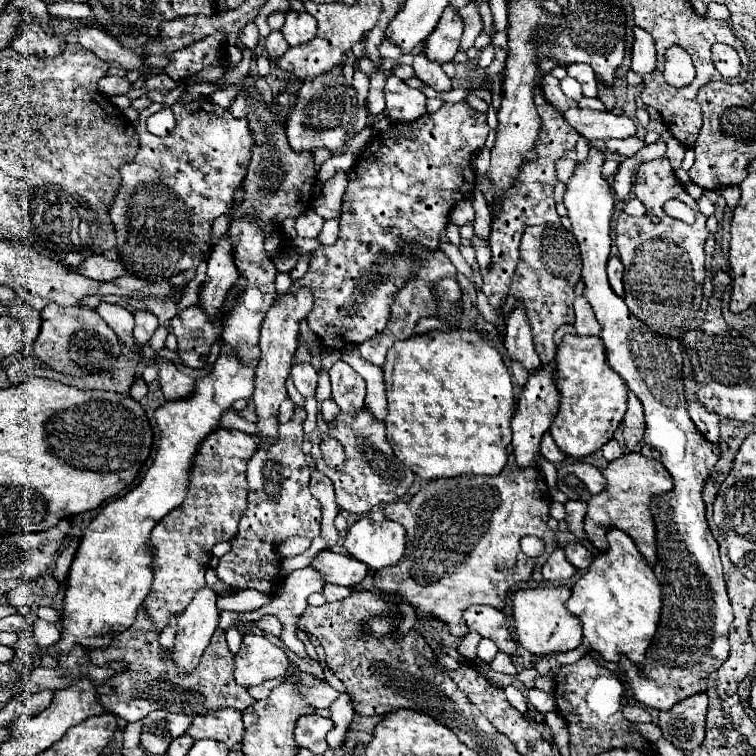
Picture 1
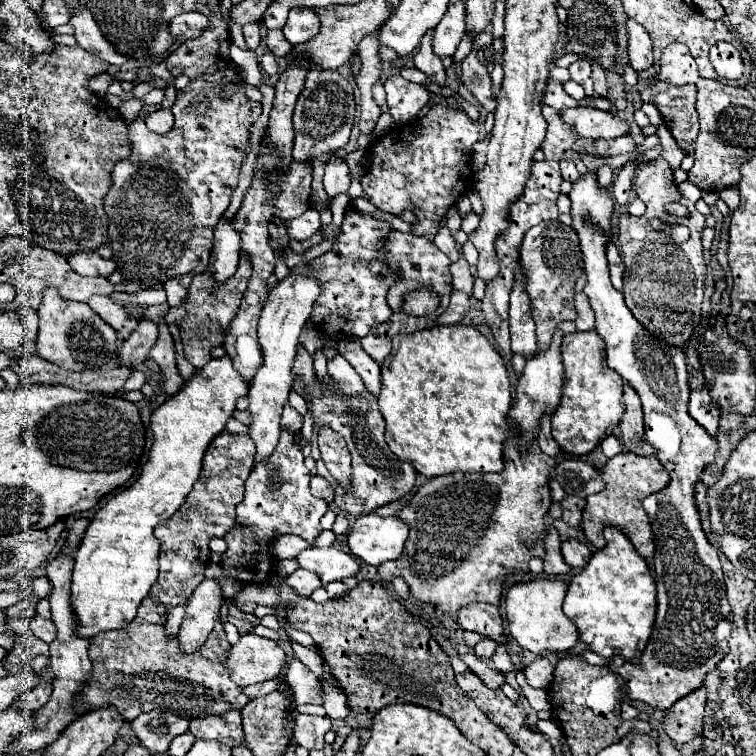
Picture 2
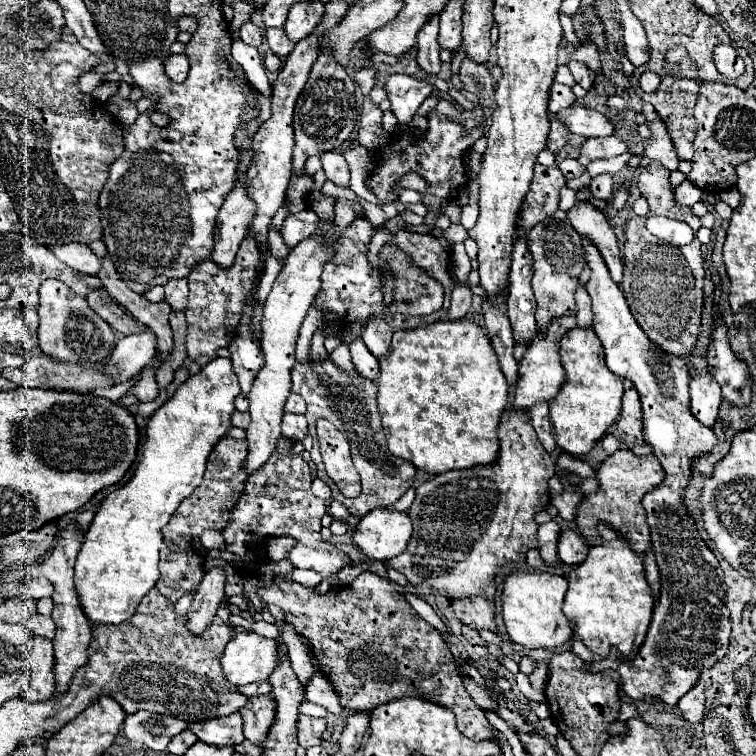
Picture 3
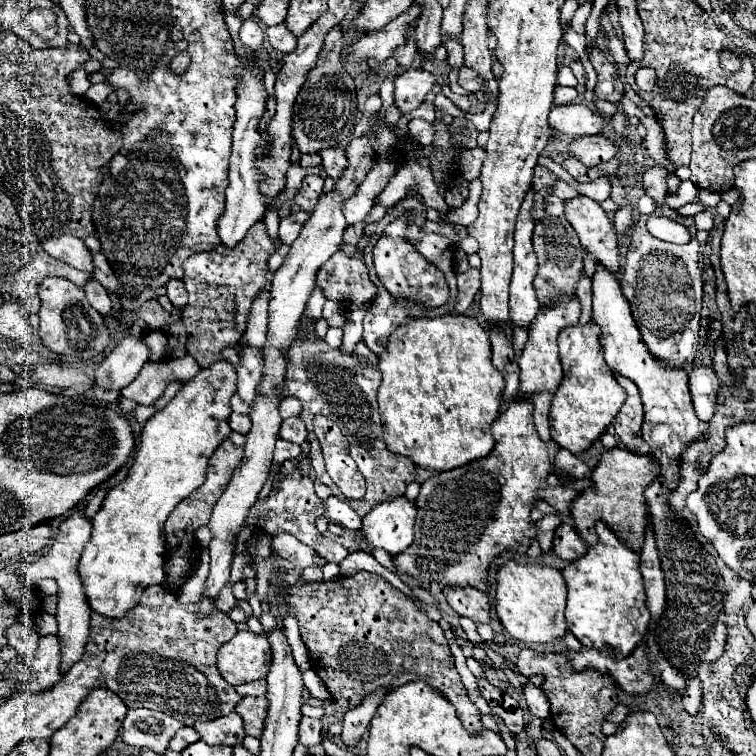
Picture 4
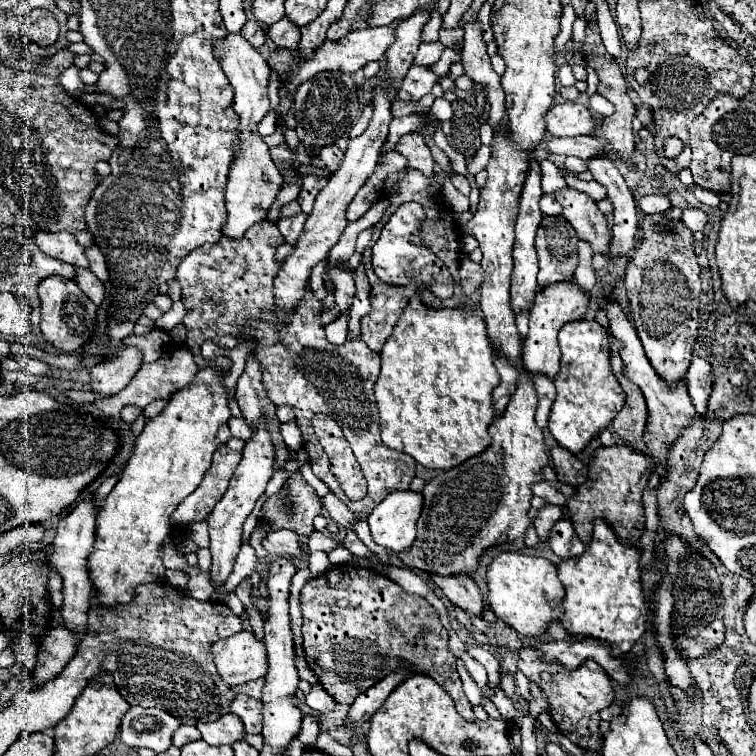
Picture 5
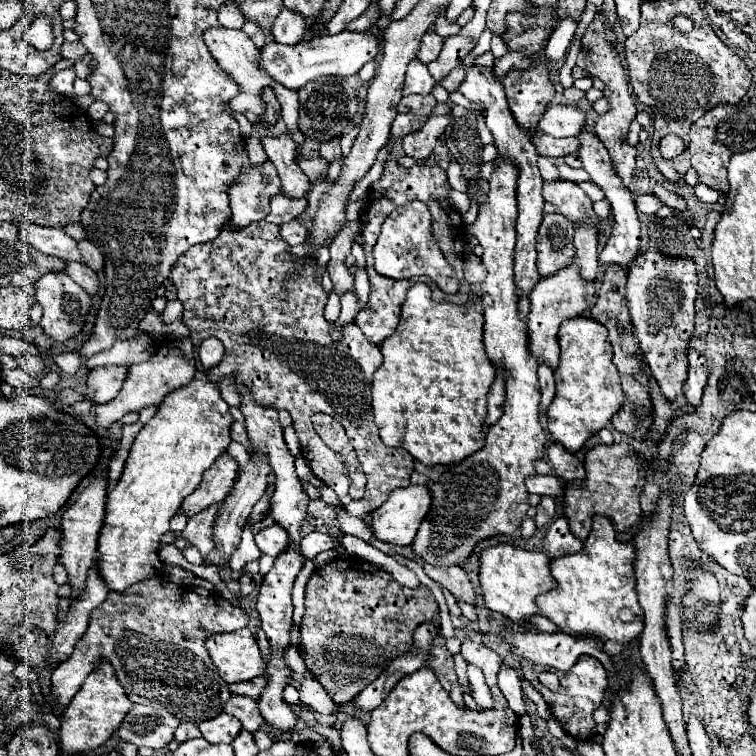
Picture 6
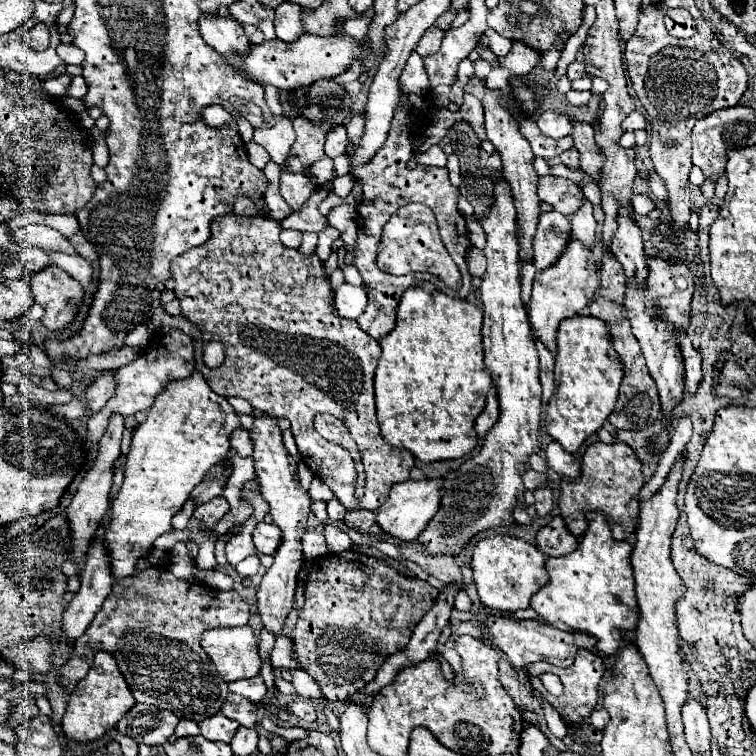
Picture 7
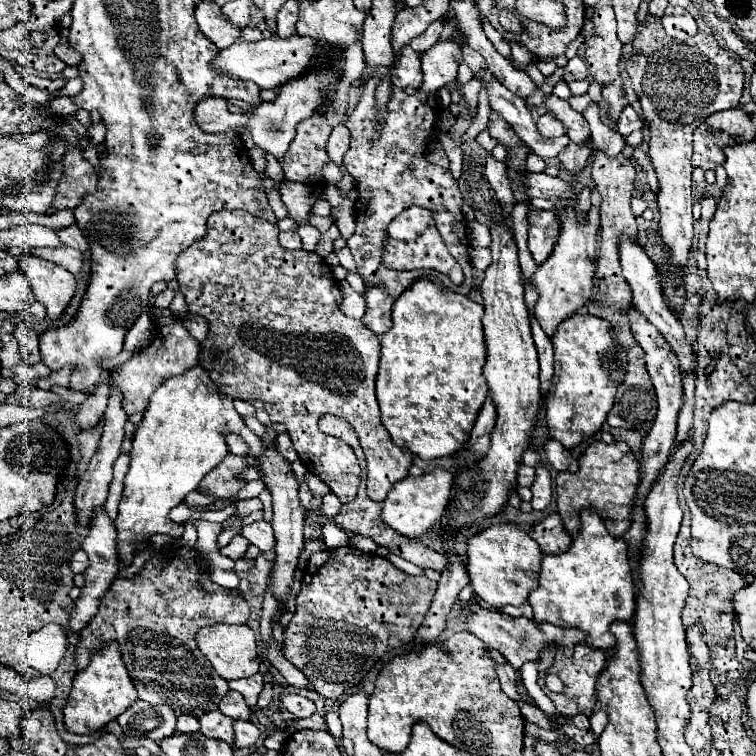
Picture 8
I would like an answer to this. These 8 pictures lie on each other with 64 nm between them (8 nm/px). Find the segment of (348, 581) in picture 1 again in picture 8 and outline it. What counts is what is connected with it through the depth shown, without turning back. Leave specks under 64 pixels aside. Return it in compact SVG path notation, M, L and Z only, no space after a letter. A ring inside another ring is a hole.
M264 520L246 526L242 530L242 536L248 538L254 546L258 546L260 552L270 552L274 548L274 530L272 530L272 524L268 524Z

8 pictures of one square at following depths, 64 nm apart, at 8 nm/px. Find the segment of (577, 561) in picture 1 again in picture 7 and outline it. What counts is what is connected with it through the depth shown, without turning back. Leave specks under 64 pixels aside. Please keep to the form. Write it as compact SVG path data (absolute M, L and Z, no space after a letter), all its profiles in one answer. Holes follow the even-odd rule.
M562 516L552 518L552 522L538 532L536 542L546 556L566 556L578 548L578 540L568 532Z

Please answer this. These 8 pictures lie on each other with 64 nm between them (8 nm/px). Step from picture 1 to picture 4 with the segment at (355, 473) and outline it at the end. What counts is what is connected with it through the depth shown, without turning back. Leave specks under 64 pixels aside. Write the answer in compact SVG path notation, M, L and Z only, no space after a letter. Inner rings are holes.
M306 316L300 320L300 328L306 328L306 340L296 342L290 348L290 362L286 368L286 382L284 382L284 398L286 396L296 396L302 402L302 420L306 422L310 434L308 442L312 444L310 452L310 464L314 468L314 474L320 482L332 488L332 496L338 500L346 500L344 494L336 488L332 478L326 474L324 458L320 444L316 436L312 434L312 418L316 414L322 414L338 424L338 428L344 432L344 436L350 440L352 448L352 458L360 470L360 474L366 480L366 494L362 500L350 502L350 506L356 510L360 518L364 518L376 504L382 504L386 500L394 500L404 494L406 486L414 482L416 476L416 466L410 462L406 456L392 454L384 440L382 440L382 424L380 424L380 412L378 412L378 402L376 402L376 392L380 386L380 372L374 368L366 368L358 362L354 354L344 354L338 348L328 348L324 340L318 340L314 334L314 324L308 322Z

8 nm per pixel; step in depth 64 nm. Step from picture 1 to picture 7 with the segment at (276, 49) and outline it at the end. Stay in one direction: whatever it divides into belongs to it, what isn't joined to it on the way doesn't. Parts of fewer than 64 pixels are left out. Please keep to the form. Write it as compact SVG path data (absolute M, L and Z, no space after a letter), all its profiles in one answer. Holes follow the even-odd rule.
M282 2L276 8L276 38L282 42L290 42L290 40L298 40L298 36L302 36L302 8L298 8L298 4L290 4L290 2Z

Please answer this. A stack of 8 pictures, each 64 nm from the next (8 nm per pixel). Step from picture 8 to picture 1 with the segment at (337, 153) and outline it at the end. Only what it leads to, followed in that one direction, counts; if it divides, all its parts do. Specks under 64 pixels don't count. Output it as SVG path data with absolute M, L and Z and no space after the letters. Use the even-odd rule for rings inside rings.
M338 172L332 180L328 180L322 188L322 196L318 202L312 202L312 210L324 220L340 218L342 212L342 194L346 190L346 172Z

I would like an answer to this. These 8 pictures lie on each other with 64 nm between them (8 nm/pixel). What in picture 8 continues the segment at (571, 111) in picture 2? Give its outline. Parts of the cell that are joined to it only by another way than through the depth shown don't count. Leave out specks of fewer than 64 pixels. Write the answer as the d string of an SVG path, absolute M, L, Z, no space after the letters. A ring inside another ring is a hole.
M550 112L544 114L544 116L540 116L536 124L538 124L538 132L540 132L542 136L546 136L546 138L554 138L554 136L566 134L564 124L562 124L560 120L554 120L554 116L550 116Z

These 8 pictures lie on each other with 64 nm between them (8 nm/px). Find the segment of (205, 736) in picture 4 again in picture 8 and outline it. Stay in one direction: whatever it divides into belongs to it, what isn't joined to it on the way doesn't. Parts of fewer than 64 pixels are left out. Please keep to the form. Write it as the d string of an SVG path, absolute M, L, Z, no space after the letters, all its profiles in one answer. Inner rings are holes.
M220 710L208 712L200 718L200 726L202 726L202 734L206 738L214 738L214 740L224 740L228 744L234 742L234 720L224 716Z

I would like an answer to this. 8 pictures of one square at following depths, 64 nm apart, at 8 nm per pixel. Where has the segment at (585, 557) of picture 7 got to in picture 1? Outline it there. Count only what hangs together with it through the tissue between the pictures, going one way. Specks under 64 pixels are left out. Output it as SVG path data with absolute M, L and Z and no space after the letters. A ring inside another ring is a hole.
M608 532L610 548L600 554L586 574L574 584L572 598L566 608L582 620L584 640L590 648L608 662L620 662L620 656L632 660L638 668L646 662L646 650L656 634L662 610L660 584L646 562L646 558L634 548L634 542L626 532Z

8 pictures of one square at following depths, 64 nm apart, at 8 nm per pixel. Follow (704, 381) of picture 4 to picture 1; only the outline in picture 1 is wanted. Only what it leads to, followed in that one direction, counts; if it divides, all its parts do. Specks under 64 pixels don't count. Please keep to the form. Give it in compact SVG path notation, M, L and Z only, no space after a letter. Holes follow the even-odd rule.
M692 402L688 406L688 414L692 418L692 422L696 424L698 432L702 432L702 436L712 442L712 444L718 444L720 442L720 418L712 412L708 412L700 402Z

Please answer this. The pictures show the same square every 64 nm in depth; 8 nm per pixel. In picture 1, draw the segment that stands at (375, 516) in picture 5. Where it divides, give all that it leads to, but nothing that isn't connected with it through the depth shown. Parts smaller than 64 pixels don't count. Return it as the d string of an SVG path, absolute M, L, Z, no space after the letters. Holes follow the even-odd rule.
M360 518L346 534L344 538L344 548L348 550L348 554L364 564L370 566L370 570L378 570L378 568L386 568L390 564L398 564L398 560L404 556L404 546L406 546L406 530L402 528L402 524L392 522L392 520L380 520L374 522L370 518Z

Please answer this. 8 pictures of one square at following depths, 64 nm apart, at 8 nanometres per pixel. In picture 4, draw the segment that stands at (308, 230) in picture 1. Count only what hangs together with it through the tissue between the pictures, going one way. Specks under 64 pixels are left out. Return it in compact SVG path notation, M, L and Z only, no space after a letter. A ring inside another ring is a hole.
M294 212L288 218L280 220L280 240L282 244L292 244L298 238L298 232L302 230L302 224L306 224L306 220L310 218L310 212Z

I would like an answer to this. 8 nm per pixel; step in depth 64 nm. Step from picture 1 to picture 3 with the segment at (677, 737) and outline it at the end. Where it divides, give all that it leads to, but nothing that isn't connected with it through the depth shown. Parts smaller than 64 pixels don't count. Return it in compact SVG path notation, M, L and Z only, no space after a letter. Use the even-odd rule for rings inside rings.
M700 680L688 694L684 694L678 700L678 710L682 712L682 716L690 722L690 724L698 724L702 720L705 713L705 691L704 682Z

